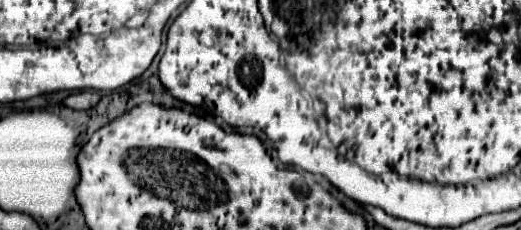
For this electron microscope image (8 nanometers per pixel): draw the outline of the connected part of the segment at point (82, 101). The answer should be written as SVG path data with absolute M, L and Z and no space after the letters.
M76 92L64 98L64 106L74 108L74 110L86 110L92 108L98 102L98 94L96 92Z

